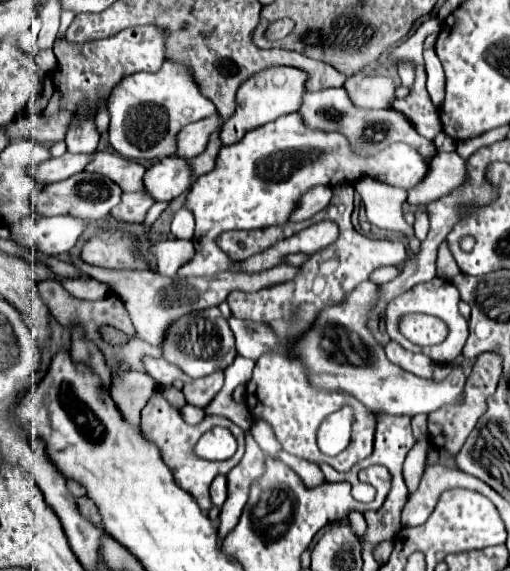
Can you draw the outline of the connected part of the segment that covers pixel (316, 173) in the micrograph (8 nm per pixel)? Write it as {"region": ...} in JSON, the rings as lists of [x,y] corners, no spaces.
{"region":[[[299,113],[283,115],[263,127],[257,127],[245,135],[243,141],[227,145],[219,151],[219,161],[215,169],[203,177],[197,177],[193,187],[187,193],[187,205],[195,215],[195,255],[185,263],[177,275],[179,277],[201,277],[201,275],[219,275],[223,271],[233,273],[259,273],[282,265],[287,255],[307,253],[331,245],[339,237],[339,229],[331,221],[321,221],[309,229],[279,241],[275,247],[265,253],[253,255],[245,261],[233,261],[217,245],[217,237],[233,229],[263,229],[271,225],[283,225],[289,221],[291,213],[299,209],[303,195],[317,185],[337,187],[343,183],[355,183],[361,177],[381,179],[387,185],[403,187],[405,191],[419,185],[429,171],[429,163],[415,151],[415,159],[397,159],[397,165],[375,165],[381,161],[359,161],[357,153],[351,149],[345,135],[319,131],[307,127]]]}

